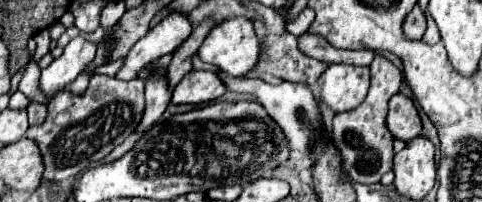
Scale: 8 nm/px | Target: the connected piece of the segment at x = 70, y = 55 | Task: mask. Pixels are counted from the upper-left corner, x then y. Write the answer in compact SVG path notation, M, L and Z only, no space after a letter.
M73 38L63 54L55 58L45 70L41 70L39 78L39 90L45 98L53 98L61 90L65 90L77 74L95 58L95 44L87 42L83 38Z

